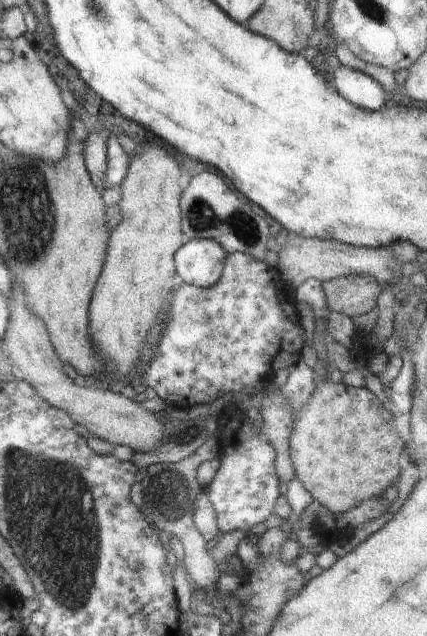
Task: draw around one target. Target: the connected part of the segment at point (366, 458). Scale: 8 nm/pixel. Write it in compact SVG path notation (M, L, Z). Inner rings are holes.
M328 379L317 385L315 392L312 394L308 405L301 411L301 415L294 419L294 426L290 436L290 449L291 460L295 467L295 477L298 478L304 489L310 493L314 500L321 503L321 505L334 512L335 514L343 514L350 511L352 508L359 506L363 501L371 500L372 498L382 497L389 493L390 487L394 485L400 473L400 466L398 466L398 459L404 449L404 441L402 440L398 429L394 424L395 416L390 411L389 406L384 406L375 394L372 394L364 386L358 385L349 386L348 384L338 384Z

